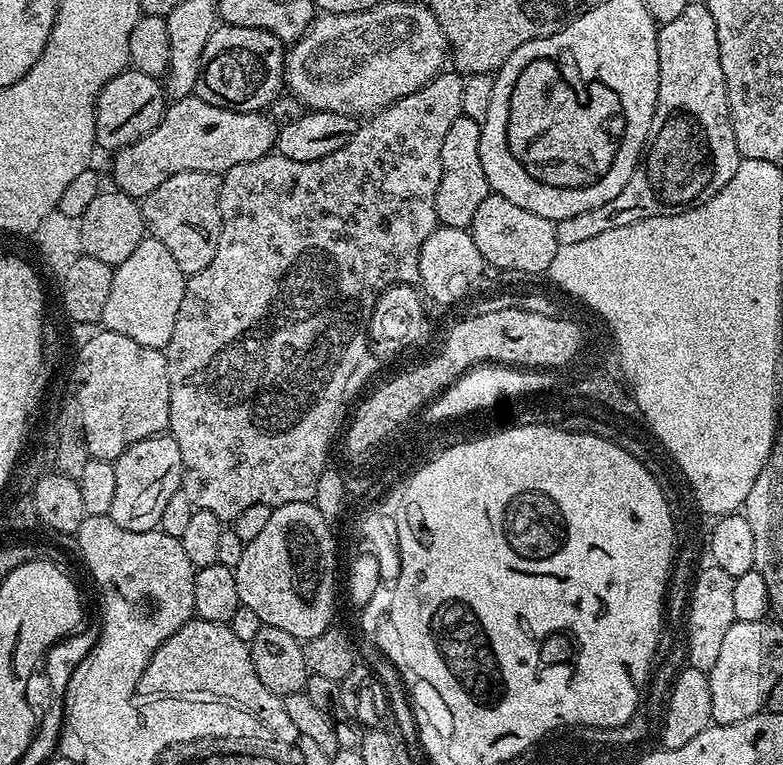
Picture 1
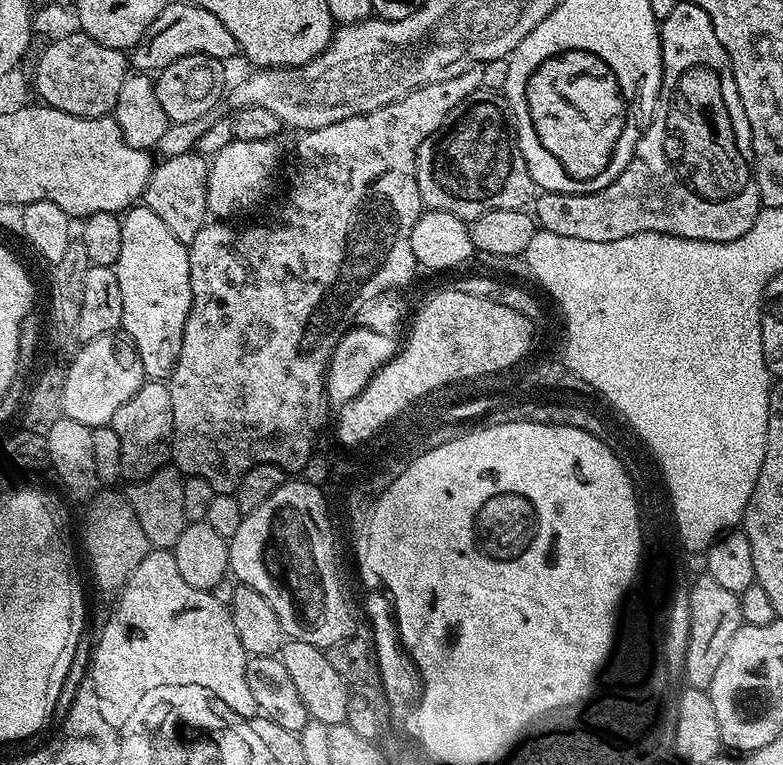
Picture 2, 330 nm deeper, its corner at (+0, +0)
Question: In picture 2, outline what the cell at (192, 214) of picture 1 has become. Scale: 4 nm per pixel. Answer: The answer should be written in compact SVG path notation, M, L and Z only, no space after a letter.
M193 150L188 153L178 154L177 156L167 157L164 161L164 165L158 170L158 174L154 174L154 178L148 187L146 193L146 203L148 207L154 210L154 214L158 214L158 218L162 218L162 222L166 222L166 226L170 226L172 233L186 246L191 245L194 238L198 238L198 230L202 230L202 222L206 222L206 218L213 211L213 171L213 161L209 159L207 155Z

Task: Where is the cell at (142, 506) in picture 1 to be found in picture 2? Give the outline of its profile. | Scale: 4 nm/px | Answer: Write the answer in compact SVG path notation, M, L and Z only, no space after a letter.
M167 383L147 384L141 392L134 394L134 398L130 398L130 402L126 402L126 406L116 411L110 423L114 430L118 430L118 440L121 442L122 485L125 489L144 487L154 482L158 474L173 471L176 415L174 394Z

